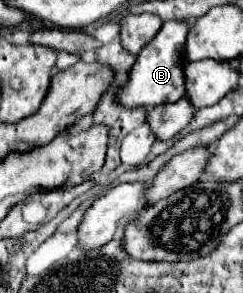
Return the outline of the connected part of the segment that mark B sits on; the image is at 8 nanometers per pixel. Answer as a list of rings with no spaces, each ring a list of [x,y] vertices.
[[[169,20],[161,26],[157,36],[139,52],[137,62],[131,68],[129,82],[119,92],[117,100],[125,106],[161,106],[169,102],[177,102],[183,96],[185,88],[185,72],[183,72],[183,44],[189,34],[191,22]]]

